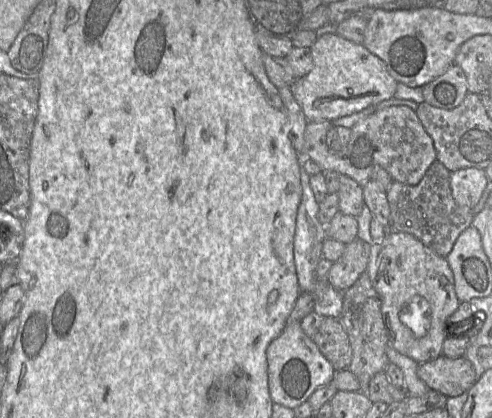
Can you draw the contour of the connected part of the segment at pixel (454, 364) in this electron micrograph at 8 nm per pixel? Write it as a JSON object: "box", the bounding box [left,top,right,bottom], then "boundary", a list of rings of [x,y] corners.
{"box":[417,357,476,397],"boundary":[[[466,357],[438,358],[421,363],[417,375],[431,390],[446,397],[456,397],[467,393],[476,382],[473,364]]]}

